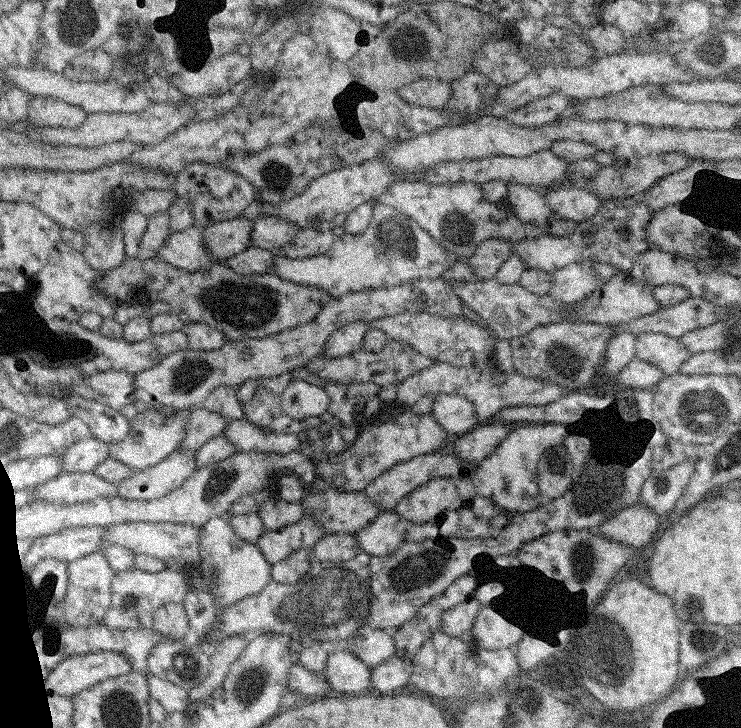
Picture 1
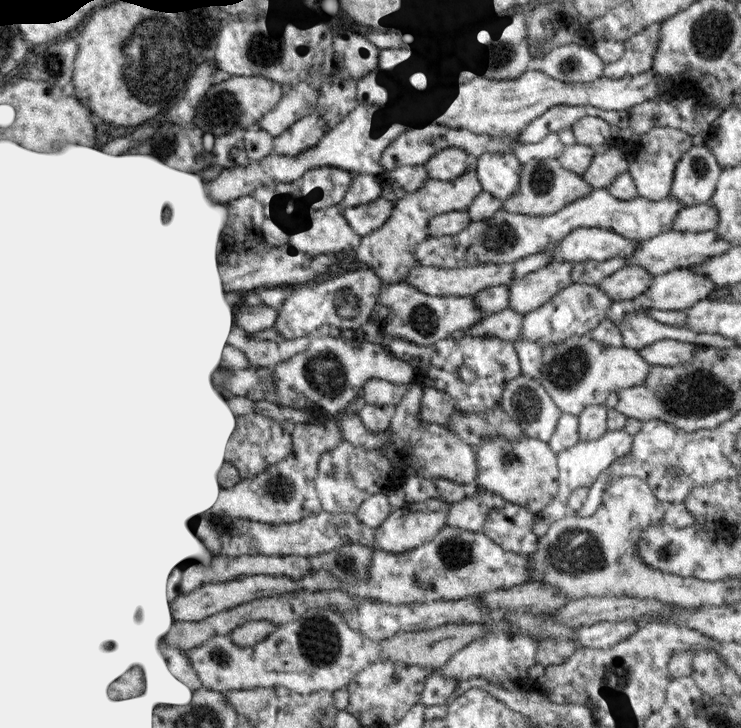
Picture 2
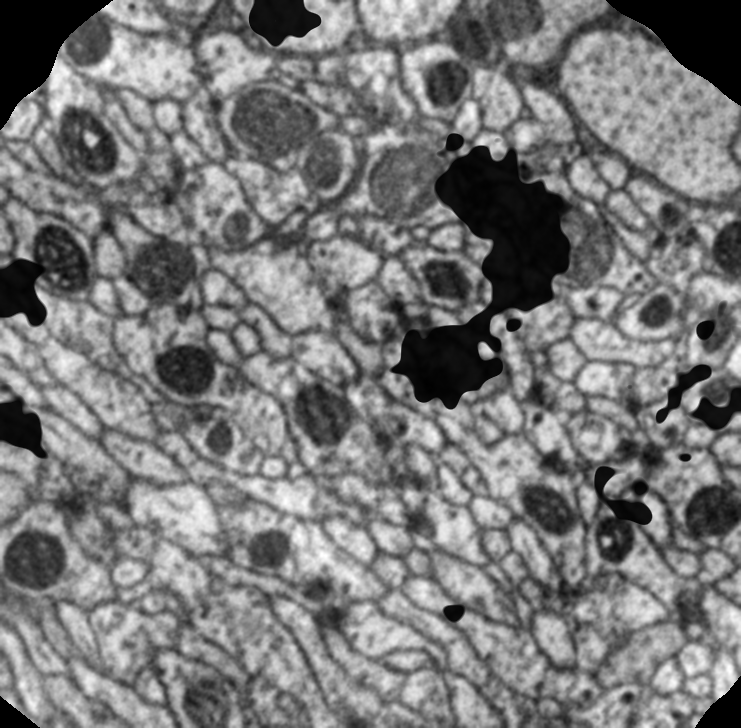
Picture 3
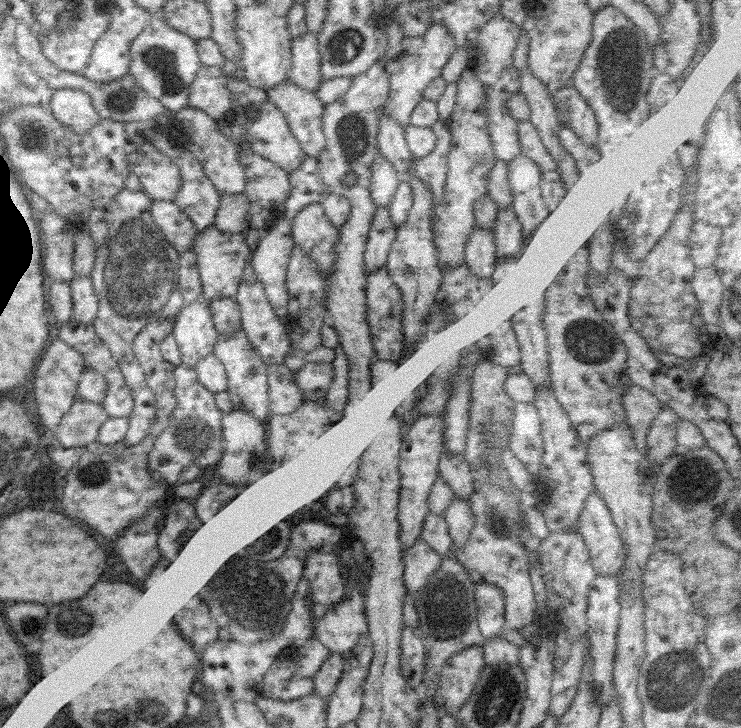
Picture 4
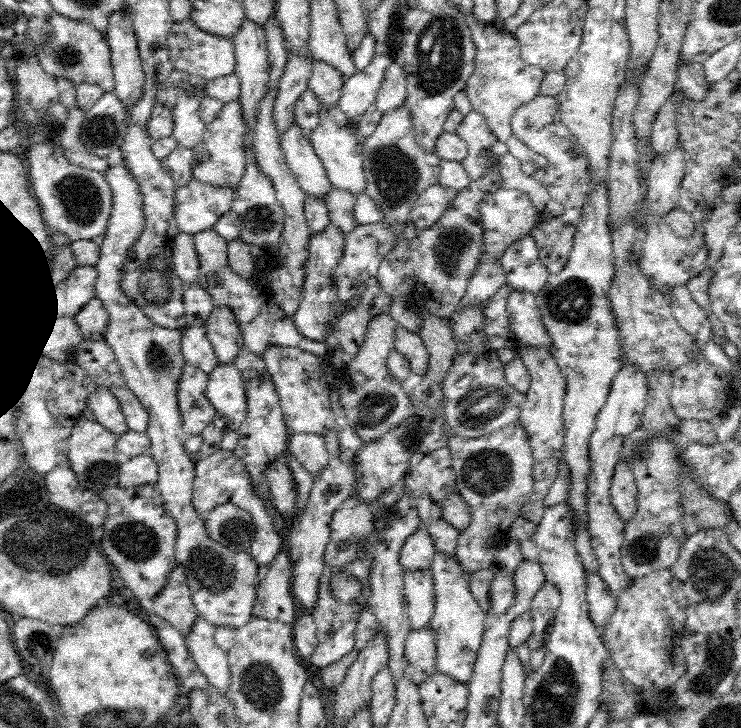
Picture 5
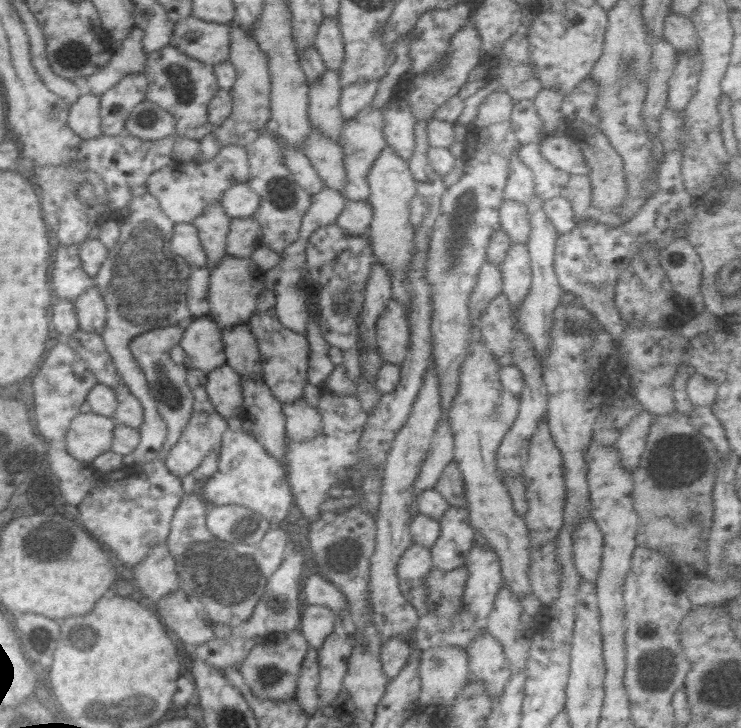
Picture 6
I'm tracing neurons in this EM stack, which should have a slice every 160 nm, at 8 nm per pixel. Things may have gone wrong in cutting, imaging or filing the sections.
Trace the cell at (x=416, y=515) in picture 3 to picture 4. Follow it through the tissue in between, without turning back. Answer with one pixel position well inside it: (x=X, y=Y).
(x=433, y=171)

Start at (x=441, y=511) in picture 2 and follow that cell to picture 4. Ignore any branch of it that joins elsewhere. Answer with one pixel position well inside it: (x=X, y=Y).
(x=509, y=239)

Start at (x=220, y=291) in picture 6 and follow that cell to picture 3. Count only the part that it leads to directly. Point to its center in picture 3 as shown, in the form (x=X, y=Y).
(x=539, y=321)

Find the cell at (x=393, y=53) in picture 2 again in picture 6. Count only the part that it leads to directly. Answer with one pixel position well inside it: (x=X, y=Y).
(x=70, y=281)

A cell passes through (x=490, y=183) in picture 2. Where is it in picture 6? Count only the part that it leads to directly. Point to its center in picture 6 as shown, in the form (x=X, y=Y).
(x=185, y=190)

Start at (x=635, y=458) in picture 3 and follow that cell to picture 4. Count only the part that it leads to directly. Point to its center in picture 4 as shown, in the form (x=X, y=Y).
(x=304, y=111)

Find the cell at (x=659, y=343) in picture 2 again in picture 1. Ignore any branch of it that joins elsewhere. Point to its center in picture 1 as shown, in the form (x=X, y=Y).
(x=116, y=389)

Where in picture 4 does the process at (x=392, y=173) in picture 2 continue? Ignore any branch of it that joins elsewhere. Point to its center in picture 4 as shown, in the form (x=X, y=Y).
(x=190, y=286)

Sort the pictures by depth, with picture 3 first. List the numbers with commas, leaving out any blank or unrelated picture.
3, 4, 6, 1, 5, 2

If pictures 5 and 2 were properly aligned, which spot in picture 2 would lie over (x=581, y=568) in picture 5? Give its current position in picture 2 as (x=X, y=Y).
(x=192, y=596)

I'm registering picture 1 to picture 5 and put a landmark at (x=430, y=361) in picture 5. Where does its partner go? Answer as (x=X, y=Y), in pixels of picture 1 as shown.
(x=357, y=306)

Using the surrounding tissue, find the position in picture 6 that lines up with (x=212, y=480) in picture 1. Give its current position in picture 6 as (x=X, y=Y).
(x=285, y=187)

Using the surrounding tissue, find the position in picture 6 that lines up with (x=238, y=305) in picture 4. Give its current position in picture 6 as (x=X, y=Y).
(x=251, y=318)

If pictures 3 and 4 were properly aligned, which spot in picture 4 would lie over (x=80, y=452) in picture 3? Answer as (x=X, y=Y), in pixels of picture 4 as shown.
(x=636, y=551)

